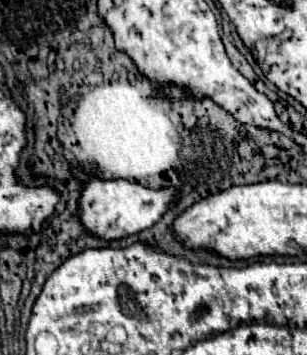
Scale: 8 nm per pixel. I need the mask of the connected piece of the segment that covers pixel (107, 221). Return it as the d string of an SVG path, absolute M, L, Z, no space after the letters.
M74 170L74 176L84 182L84 190L80 196L80 220L88 232L100 236L102 240L120 240L124 236L152 228L168 212L168 208L182 198L182 190L178 186L148 188L128 180L104 182L98 178L88 178L80 170Z

